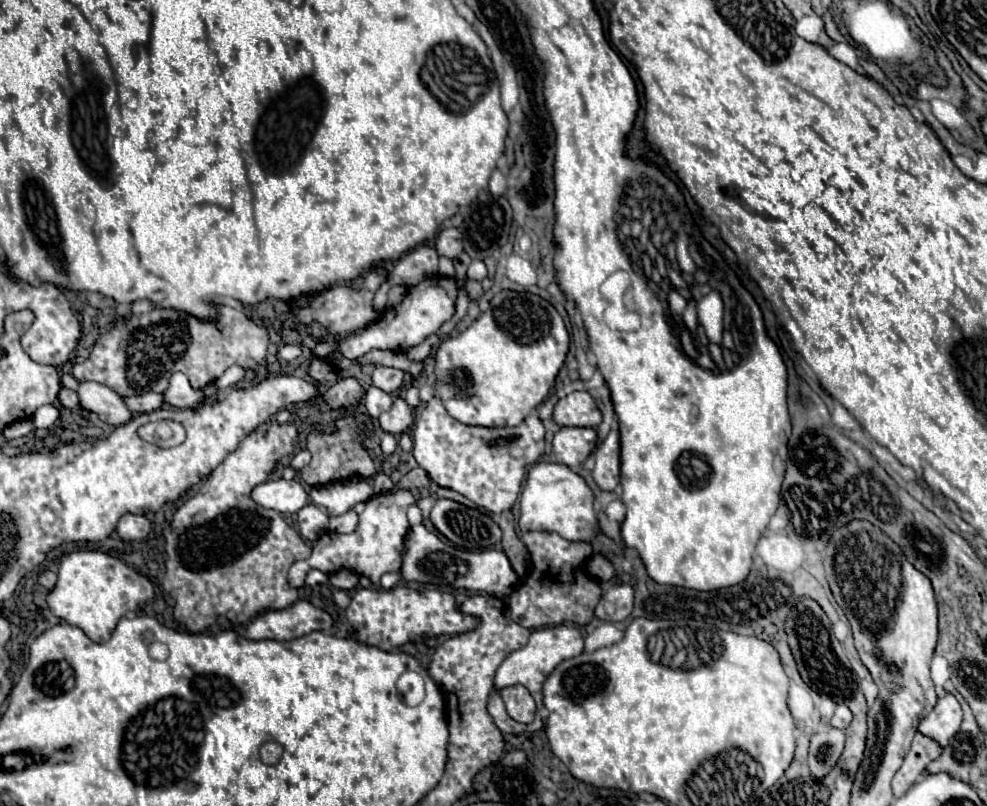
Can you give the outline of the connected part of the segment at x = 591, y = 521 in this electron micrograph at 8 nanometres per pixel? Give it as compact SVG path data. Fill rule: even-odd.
M539 461L529 469L521 493L521 531L549 531L559 533L569 541L591 541L597 529L597 515L593 509L593 493L585 479L573 473L567 465Z

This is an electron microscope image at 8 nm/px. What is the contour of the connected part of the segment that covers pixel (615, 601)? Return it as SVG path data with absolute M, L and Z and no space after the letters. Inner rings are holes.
M628 584L612 586L601 598L595 608L595 616L612 622L626 620L634 606L634 588Z

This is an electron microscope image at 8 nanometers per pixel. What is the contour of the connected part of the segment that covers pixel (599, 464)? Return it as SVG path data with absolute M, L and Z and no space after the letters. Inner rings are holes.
M609 431L605 441L595 451L593 479L603 491L617 491L619 487L619 431Z

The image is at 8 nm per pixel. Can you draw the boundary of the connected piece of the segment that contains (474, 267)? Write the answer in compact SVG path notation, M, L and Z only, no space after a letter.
M473 261L473 263L469 265L467 277L469 277L469 279L477 279L477 281L485 279L485 277L487 277L487 267L485 267L485 263L483 263L483 261Z

